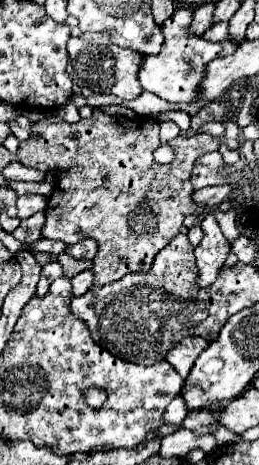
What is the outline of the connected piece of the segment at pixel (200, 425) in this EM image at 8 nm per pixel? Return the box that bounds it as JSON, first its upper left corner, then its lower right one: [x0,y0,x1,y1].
[182,410,216,436]

